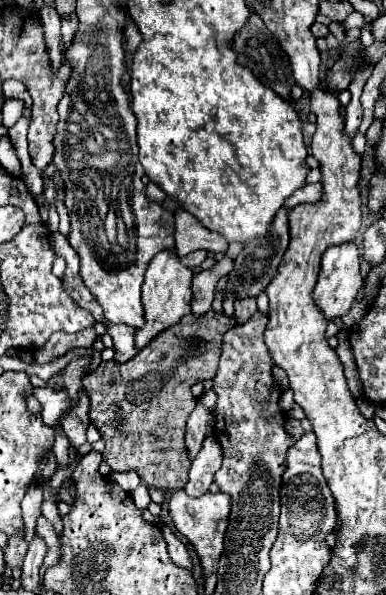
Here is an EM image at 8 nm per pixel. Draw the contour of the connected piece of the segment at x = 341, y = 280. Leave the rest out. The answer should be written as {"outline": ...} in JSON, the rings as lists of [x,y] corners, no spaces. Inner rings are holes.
{"outline":[[[342,243],[342,245],[332,245],[324,257],[322,257],[322,267],[320,267],[320,277],[314,289],[314,301],[326,315],[326,319],[340,317],[348,313],[352,307],[358,289],[362,287],[362,277],[360,277],[360,251],[356,243]]]}

